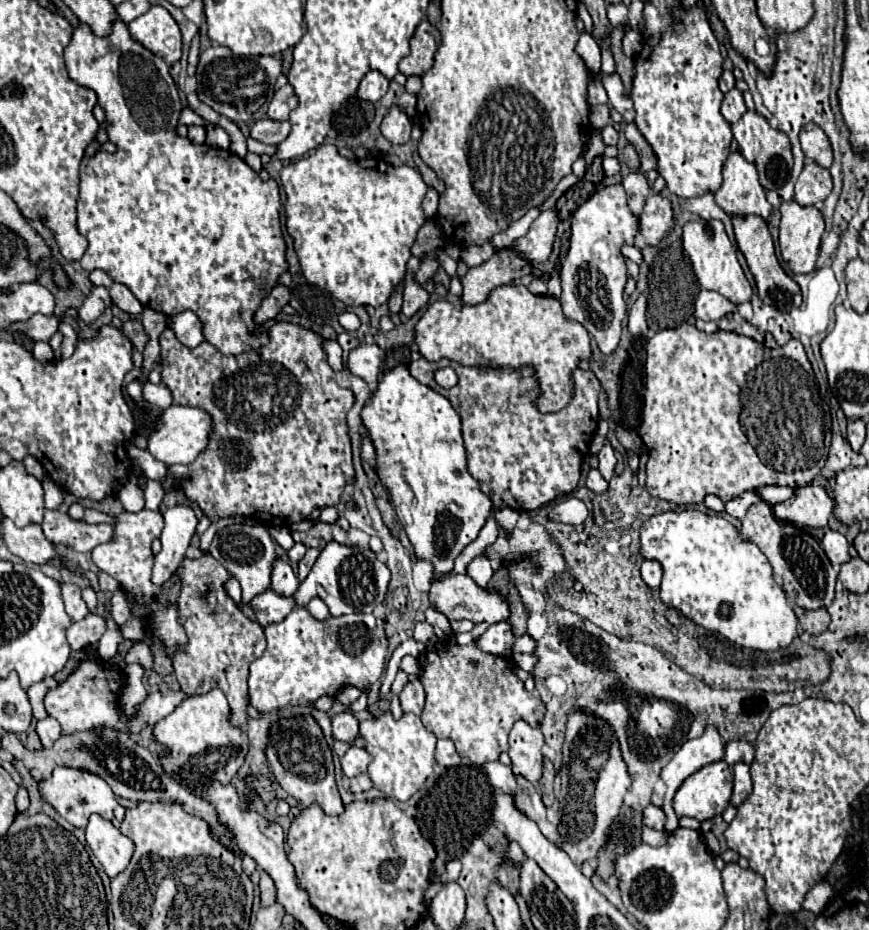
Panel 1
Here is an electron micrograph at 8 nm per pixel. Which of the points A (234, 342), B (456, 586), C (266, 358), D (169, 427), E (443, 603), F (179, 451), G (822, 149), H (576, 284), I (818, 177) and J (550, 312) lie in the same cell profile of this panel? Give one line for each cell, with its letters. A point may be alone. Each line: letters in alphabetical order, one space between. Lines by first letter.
A
B E
C
D F
G
H
I
J

